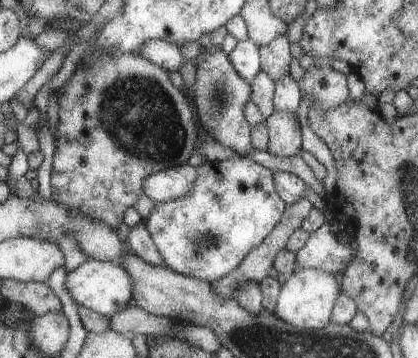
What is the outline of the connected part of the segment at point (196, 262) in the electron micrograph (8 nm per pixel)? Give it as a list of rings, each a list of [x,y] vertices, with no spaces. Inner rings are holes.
[[[238,154],[225,161],[207,160],[203,165],[199,165],[199,167],[197,167],[196,183],[193,185],[191,193],[185,195],[185,197],[173,199],[173,201],[163,201],[163,203],[156,202],[156,207],[145,220],[145,223],[147,224],[149,233],[156,242],[157,249],[161,252],[161,255],[164,256],[164,265],[167,268],[172,269],[175,273],[187,277],[195,277],[201,279],[201,281],[207,281],[207,283],[212,284],[219,278],[223,278],[224,275],[227,275],[229,271],[235,270],[236,267],[244,261],[249,251],[251,251],[253,247],[257,247],[259,243],[263,242],[264,239],[268,237],[269,233],[273,231],[277,223],[284,217],[284,211],[287,207],[288,204],[284,202],[284,199],[281,199],[279,192],[276,190],[275,172],[256,163],[250,157],[247,157],[247,155],[240,156]]]

